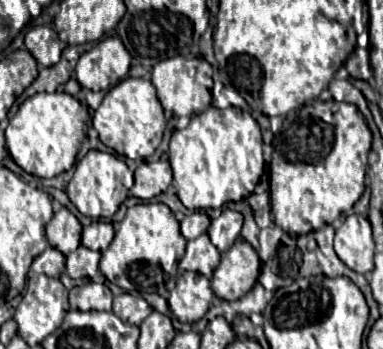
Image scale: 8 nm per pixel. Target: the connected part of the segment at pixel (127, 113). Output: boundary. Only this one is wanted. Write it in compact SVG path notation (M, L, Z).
M126 77L122 79L122 83L116 83L108 91L102 105L94 112L92 125L98 131L100 141L106 147L114 149L118 155L124 155L128 159L144 159L152 155L160 145L166 127L166 117L162 105L158 103L154 85L146 79Z

